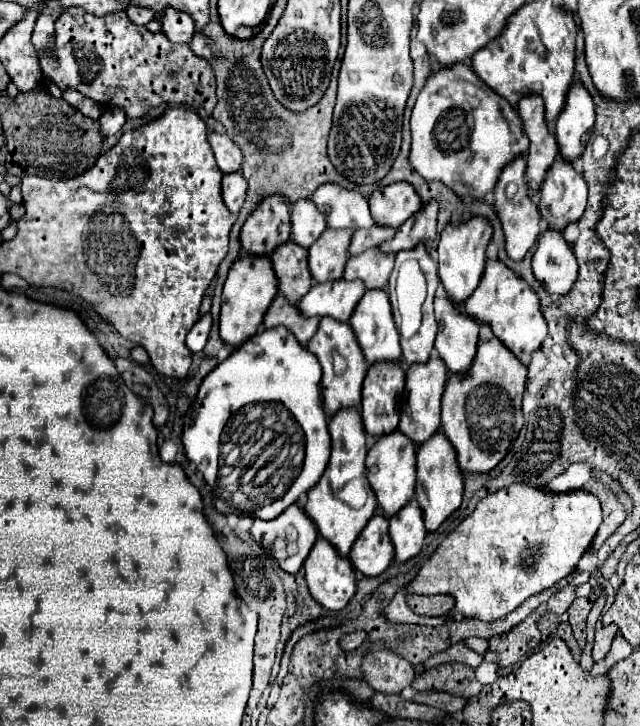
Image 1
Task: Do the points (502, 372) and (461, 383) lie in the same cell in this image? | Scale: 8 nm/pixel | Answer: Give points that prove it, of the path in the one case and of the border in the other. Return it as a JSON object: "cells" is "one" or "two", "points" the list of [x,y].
{"cells":"one","points":[[481,377]]}

